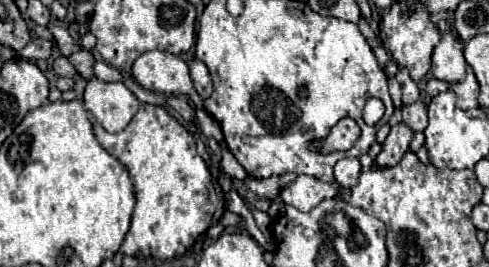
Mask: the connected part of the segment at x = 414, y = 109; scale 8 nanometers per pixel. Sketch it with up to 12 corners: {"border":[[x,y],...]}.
{"border":[[424,102],[402,108],[404,122],[414,130],[424,130],[428,110]]}

